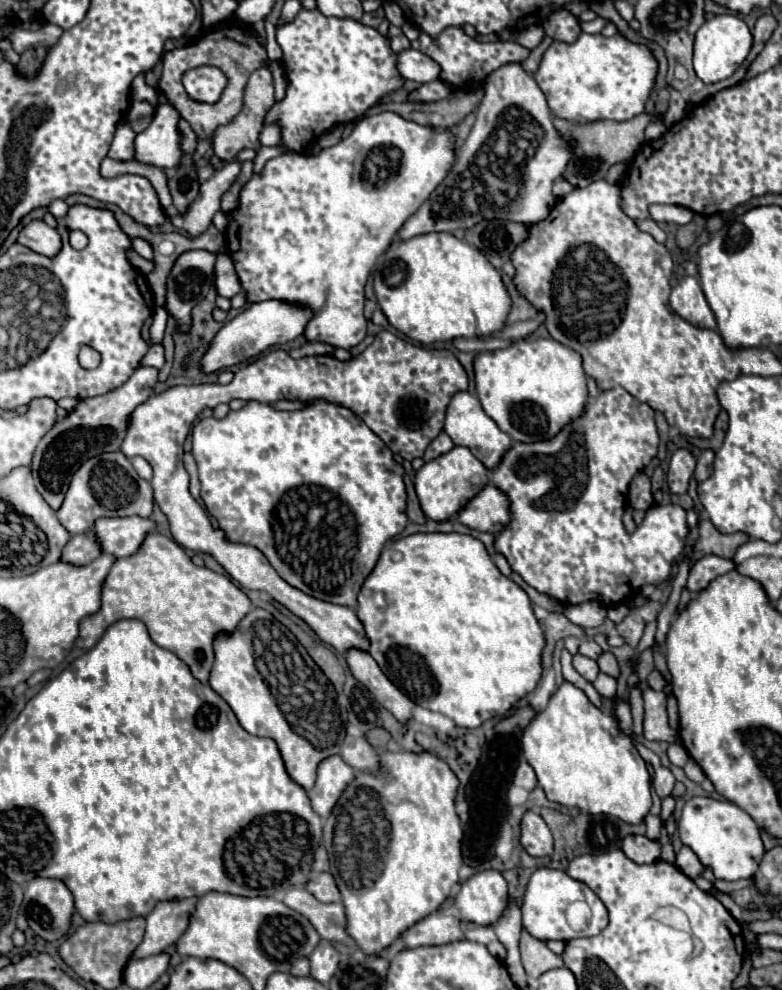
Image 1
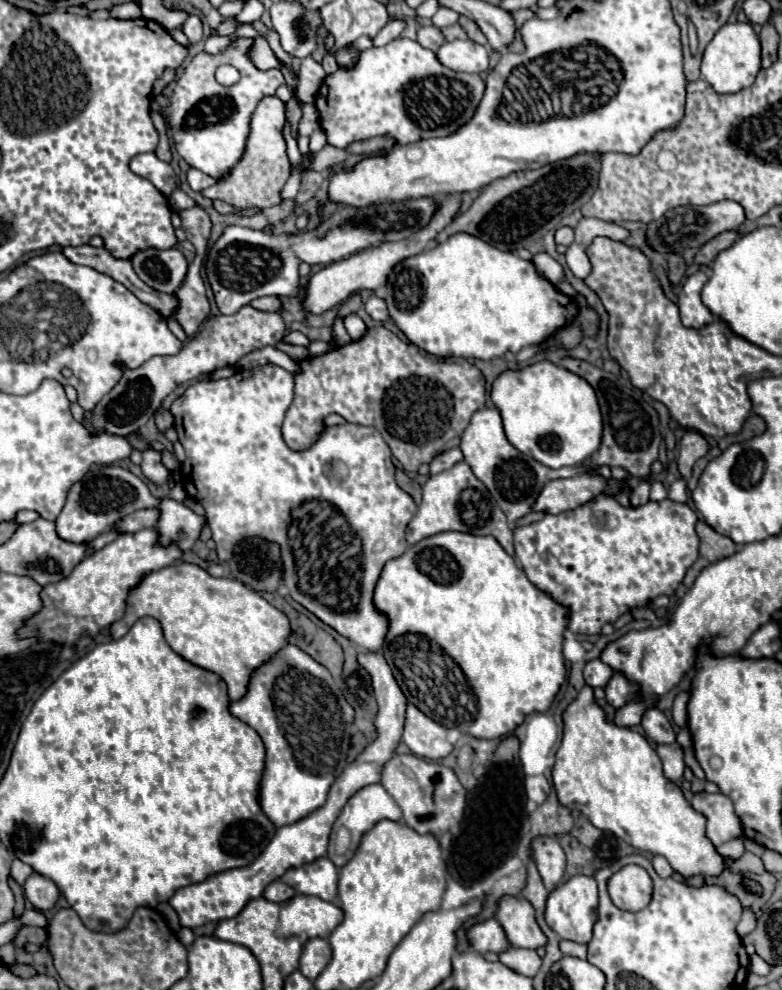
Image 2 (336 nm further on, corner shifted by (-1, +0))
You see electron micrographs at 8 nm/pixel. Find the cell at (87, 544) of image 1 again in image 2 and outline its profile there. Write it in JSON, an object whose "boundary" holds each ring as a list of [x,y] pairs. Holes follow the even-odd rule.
{"boundary":[[[152,507],[152,509],[140,509],[136,513],[130,513],[128,517],[120,519],[120,523],[116,525],[118,531],[122,533],[136,533],[140,529],[146,529],[146,527],[154,527],[156,521],[160,517],[160,509],[158,507]]]}

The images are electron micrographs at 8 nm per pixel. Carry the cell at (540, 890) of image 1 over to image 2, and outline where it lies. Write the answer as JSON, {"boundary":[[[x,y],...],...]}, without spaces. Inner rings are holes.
{"boundary":[[[576,875],[554,889],[548,897],[546,905],[546,923],[552,931],[556,931],[562,939],[588,943],[592,939],[592,927],[596,923],[596,909],[598,909],[598,885],[594,877]]]}

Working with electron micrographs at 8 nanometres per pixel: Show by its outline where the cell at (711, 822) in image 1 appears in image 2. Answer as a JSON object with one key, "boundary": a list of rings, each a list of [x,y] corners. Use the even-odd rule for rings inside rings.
{"boundary":[[[694,793],[692,807],[708,819],[706,835],[714,845],[722,845],[742,833],[740,819],[734,813],[732,801],[722,793]]]}

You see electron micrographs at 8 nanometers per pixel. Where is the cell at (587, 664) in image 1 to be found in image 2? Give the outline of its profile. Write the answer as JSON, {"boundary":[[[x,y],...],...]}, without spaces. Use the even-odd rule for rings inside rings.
{"boundary":[[[600,659],[588,661],[584,667],[584,679],[590,687],[606,687],[606,683],[612,677],[612,669],[608,665],[604,665]]]}

